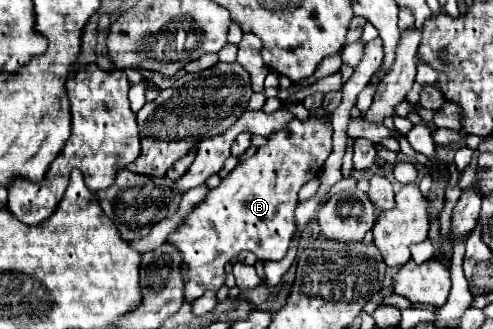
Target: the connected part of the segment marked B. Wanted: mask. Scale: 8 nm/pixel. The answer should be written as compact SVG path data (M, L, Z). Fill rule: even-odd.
M314 117L308 121L294 119L286 129L272 133L266 145L258 147L252 157L242 161L186 215L182 225L166 239L182 253L182 263L186 267L184 301L192 303L204 295L204 291L216 293L224 285L226 263L244 249L260 255L258 259L264 261L284 259L296 231L294 209L298 205L298 191L306 181L318 177L330 153L332 125Z

